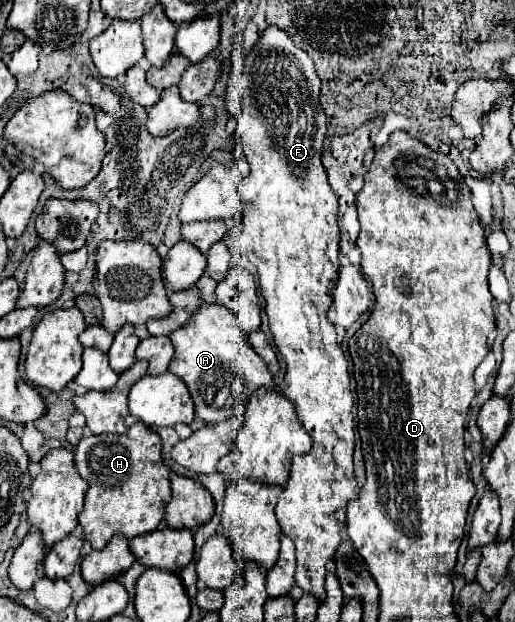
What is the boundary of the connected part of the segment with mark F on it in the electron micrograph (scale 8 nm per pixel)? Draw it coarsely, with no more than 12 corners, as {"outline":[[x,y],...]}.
{"outline":[[236,30],[226,108],[250,164],[286,396],[312,438],[276,504],[324,600],[356,496],[353,393],[328,322],[338,200],[310,56]]}

